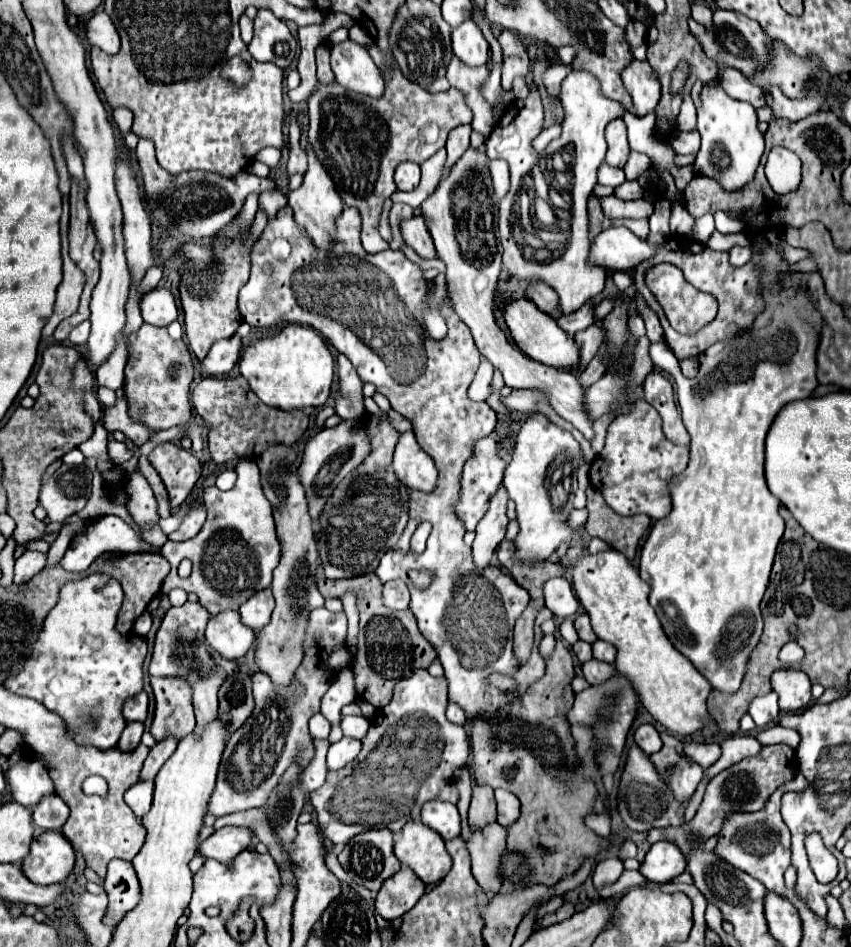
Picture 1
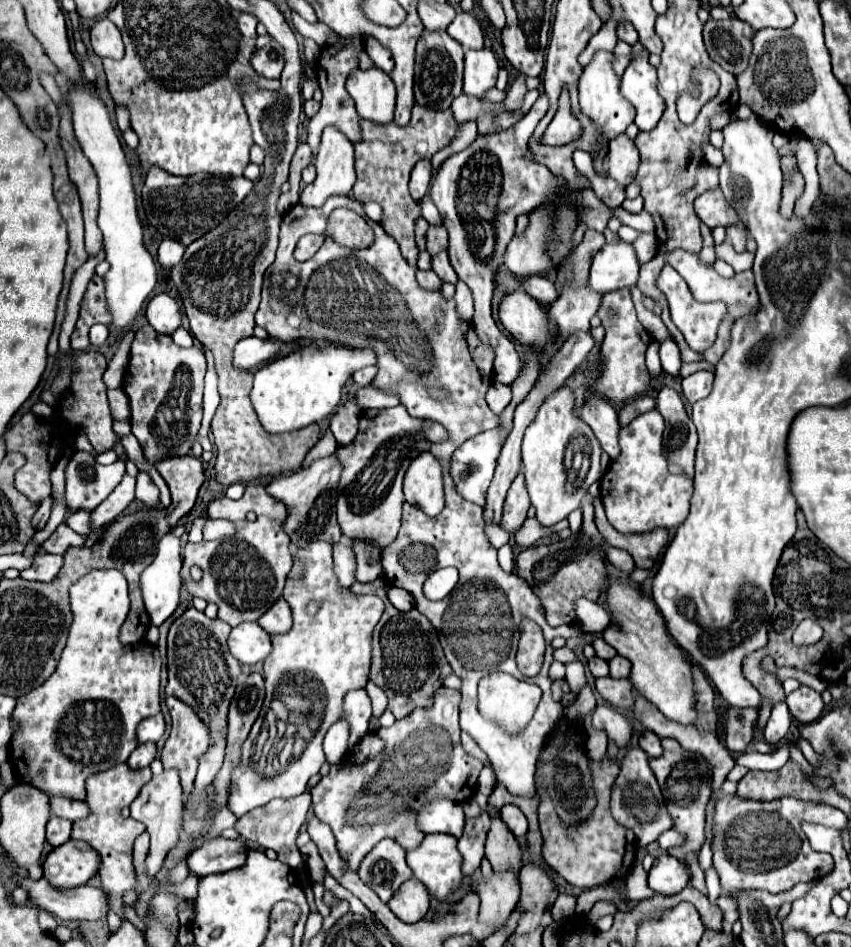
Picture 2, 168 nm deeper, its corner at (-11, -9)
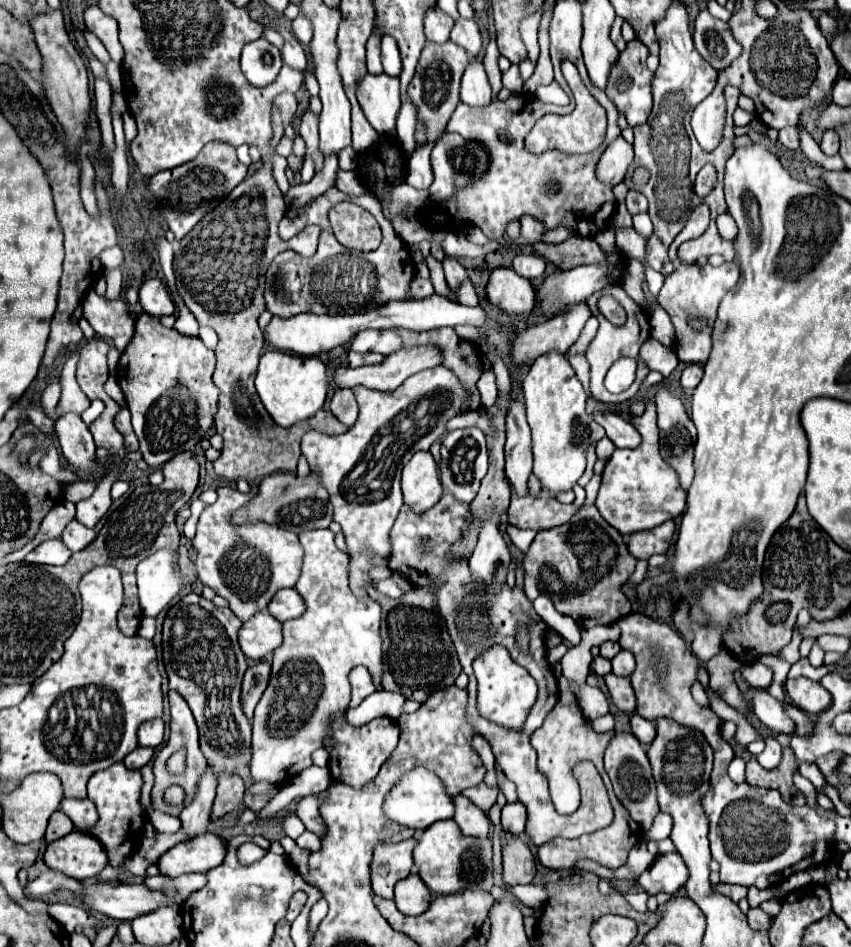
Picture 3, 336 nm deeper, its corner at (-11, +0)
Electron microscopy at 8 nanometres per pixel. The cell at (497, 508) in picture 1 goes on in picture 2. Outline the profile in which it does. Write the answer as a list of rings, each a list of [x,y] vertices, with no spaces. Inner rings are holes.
[[[519,474],[507,492],[507,500],[501,516],[501,528],[507,534],[515,534],[523,526],[527,518],[527,510],[529,510],[529,496],[525,496],[525,480]]]

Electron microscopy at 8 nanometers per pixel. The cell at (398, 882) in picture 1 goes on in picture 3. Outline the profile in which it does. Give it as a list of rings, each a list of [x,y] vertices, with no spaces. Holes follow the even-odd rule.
[[[409,875],[395,887],[395,903],[403,915],[421,915],[431,903],[431,891],[419,875]]]

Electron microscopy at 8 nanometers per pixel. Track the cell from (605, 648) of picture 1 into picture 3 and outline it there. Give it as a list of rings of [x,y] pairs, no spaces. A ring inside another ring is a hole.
[[[621,651],[611,659],[613,663],[613,673],[619,677],[629,677],[635,671],[635,657],[631,651]]]

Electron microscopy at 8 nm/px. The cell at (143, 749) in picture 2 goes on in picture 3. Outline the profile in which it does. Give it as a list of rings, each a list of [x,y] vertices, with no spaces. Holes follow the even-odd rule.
[[[137,747],[135,751],[131,751],[131,753],[123,759],[123,763],[125,763],[127,769],[141,769],[141,767],[147,765],[151,759],[153,759],[153,749],[149,749],[149,747]]]

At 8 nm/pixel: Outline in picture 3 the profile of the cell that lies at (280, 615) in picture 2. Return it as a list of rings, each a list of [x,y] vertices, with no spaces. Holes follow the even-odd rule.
[[[291,587],[291,589],[279,589],[267,609],[275,619],[283,623],[283,621],[301,617],[307,607],[305,607],[305,599]]]

